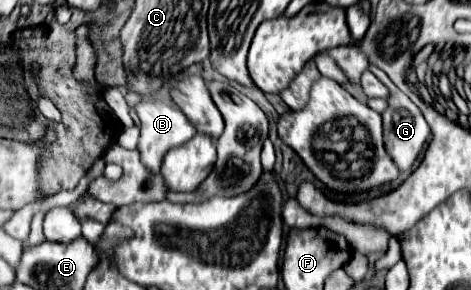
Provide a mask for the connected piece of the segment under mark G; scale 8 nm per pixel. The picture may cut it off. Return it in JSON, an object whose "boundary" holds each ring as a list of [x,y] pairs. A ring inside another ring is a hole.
{"boundary":[[[369,65],[369,69],[373,71],[374,75],[377,75],[389,89],[391,89],[391,97],[389,97],[389,107],[383,111],[383,145],[387,149],[387,153],[391,155],[391,159],[395,161],[395,165],[399,167],[401,173],[409,173],[413,163],[417,161],[423,145],[427,143],[429,135],[431,135],[431,129],[425,121],[425,117],[421,115],[421,111],[411,103],[411,99],[407,95],[403,95],[393,83],[391,79],[387,79],[384,71]]]}

